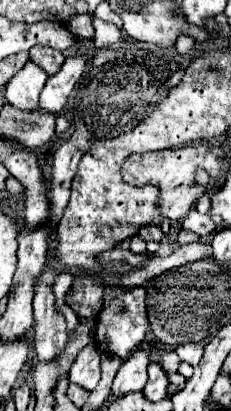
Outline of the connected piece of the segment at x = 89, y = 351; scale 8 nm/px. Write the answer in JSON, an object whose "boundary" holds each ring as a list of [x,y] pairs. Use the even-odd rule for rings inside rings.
{"boundary":[[[94,344],[84,348],[74,360],[68,380],[80,384],[86,390],[94,390],[100,382],[100,356],[102,352]]]}

